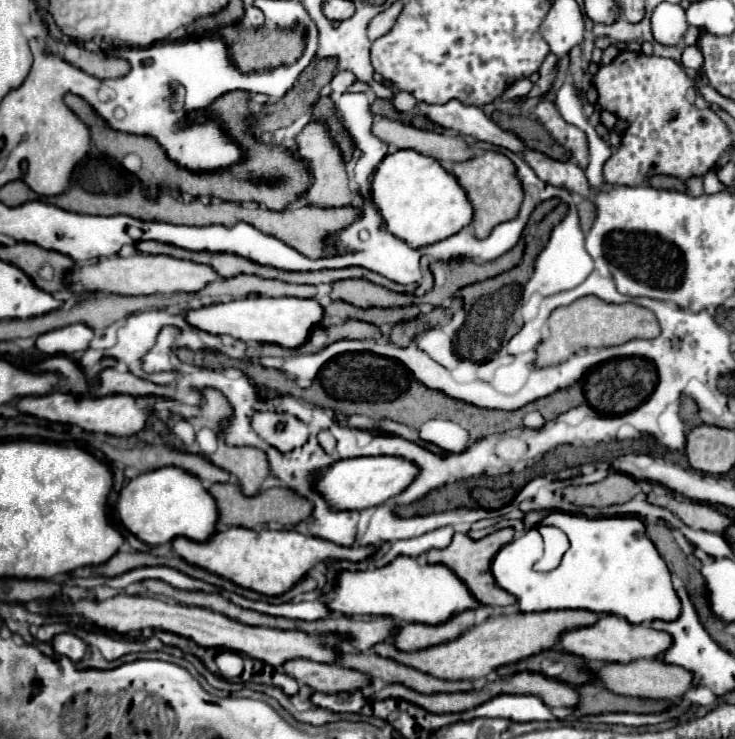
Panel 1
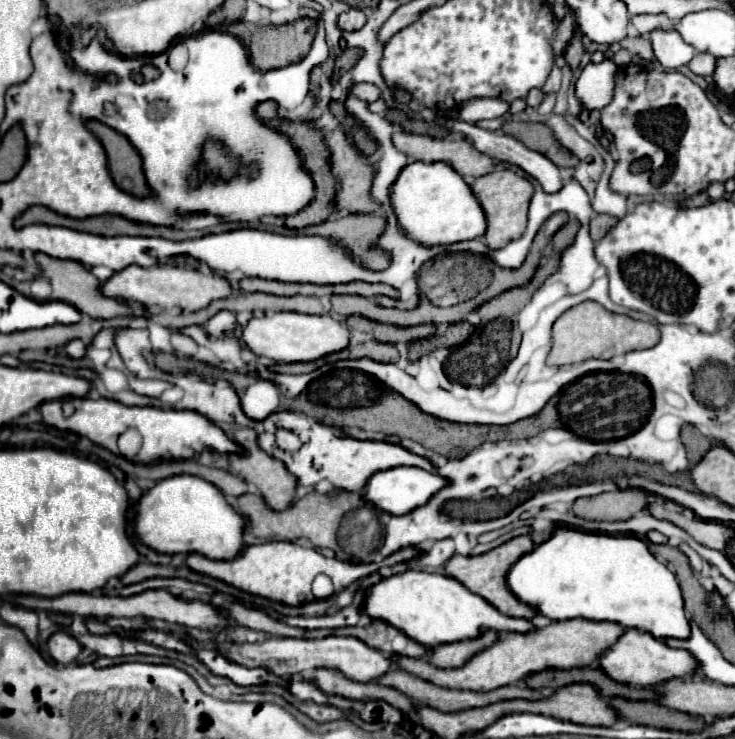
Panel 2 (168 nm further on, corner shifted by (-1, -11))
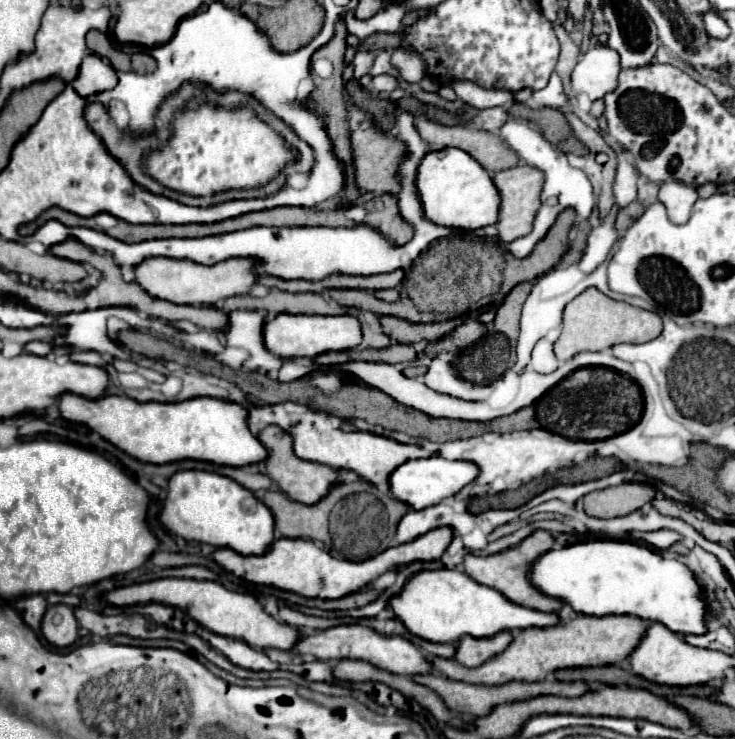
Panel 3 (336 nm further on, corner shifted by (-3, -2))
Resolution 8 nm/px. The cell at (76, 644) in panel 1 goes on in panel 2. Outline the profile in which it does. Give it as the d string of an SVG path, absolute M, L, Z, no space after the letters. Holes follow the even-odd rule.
M58 630L48 638L48 652L56 662L68 664L78 658L80 650L82 650L82 646L78 644L78 640L64 630Z

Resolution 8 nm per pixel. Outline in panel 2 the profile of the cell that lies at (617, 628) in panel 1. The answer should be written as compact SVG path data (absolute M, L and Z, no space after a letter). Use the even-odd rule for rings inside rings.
M630 628L620 636L620 640L600 658L602 670L616 682L636 684L636 686L658 686L666 680L684 680L692 672L698 670L696 658L684 649L670 648L666 642L654 638L648 632L640 632Z

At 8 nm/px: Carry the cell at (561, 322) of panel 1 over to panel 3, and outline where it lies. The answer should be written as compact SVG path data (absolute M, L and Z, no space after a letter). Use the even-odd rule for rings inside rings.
M596 287L586 289L572 299L562 317L562 335L554 343L554 355L566 361L582 351L602 351L620 343L646 343L662 333L662 319L646 309L632 307L624 301L614 301L600 293Z

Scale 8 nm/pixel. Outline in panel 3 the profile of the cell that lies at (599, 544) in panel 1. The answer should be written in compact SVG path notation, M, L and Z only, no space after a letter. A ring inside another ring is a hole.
M590 539L566 545L562 549L550 549L544 555L540 555L528 573L532 585L542 591L548 597L554 597L558 601L564 601L574 607L574 611L582 615L634 615L644 621L658 621L666 625L674 633L694 633L702 635L706 633L706 613L708 613L708 601L700 597L702 589L694 577L694 573L676 559L666 559L662 553L636 545L630 541L616 541L616 539Z

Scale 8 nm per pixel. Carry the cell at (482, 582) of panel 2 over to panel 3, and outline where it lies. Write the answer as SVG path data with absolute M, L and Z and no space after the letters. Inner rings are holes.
M534 531L532 535L528 535L526 539L522 539L516 547L510 547L506 551L500 551L500 553L494 553L494 555L472 555L468 553L464 557L464 573L474 579L476 583L482 583L482 585L488 585L496 591L500 591L506 599L510 599L512 603L518 603L522 607L530 607L530 609L536 609L536 611L558 611L564 603L558 601L558 599L550 599L546 595L542 595L528 579L528 569L530 569L530 563L534 559L538 559L538 555L546 553L550 547L552 547L554 539L552 539L552 533L548 531Z

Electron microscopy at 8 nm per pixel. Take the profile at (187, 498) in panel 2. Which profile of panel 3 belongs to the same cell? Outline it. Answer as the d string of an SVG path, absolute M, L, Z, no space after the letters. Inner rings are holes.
M176 471L168 479L168 493L158 517L172 535L186 541L228 547L240 555L262 555L274 539L274 517L270 509L230 477L210 471Z

